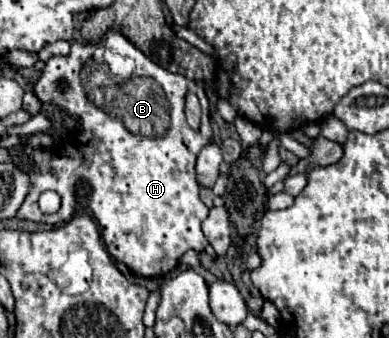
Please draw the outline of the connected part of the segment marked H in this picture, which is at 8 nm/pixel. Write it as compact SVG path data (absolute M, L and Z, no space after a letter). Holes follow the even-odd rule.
M108 30L100 42L72 42L68 56L52 56L46 62L34 92L42 102L54 102L64 112L78 116L82 120L82 134L78 136L76 144L56 146L52 154L40 148L22 146L32 154L38 170L30 172L32 190L16 216L34 222L62 224L68 222L78 208L86 208L96 220L108 252L136 274L156 278L170 272L188 250L202 252L208 244L200 230L200 224L208 216L208 206L198 196L198 180L194 172L196 152L212 138L212 128L208 122L208 97L200 83L180 74L172 74L158 64L136 66L136 76L150 76L164 88L170 104L170 126L164 136L130 134L130 130L122 126L122 120L98 108L86 96L80 84L80 70L84 62L88 58L102 60L104 50L128 56L132 60L138 58L140 52L120 30ZM186 90L196 92L202 102L202 124L198 130L192 130L184 116ZM44 190L56 190L60 194L62 206L56 214L40 212L38 196Z

